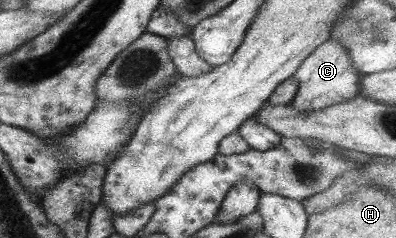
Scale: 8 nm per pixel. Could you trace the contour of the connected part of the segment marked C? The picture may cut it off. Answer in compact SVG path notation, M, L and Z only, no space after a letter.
M327 39L316 47L298 66L293 76L298 91L289 105L296 111L324 109L329 105L350 101L357 96L358 90L360 90L358 75L351 65L349 54L333 39Z

